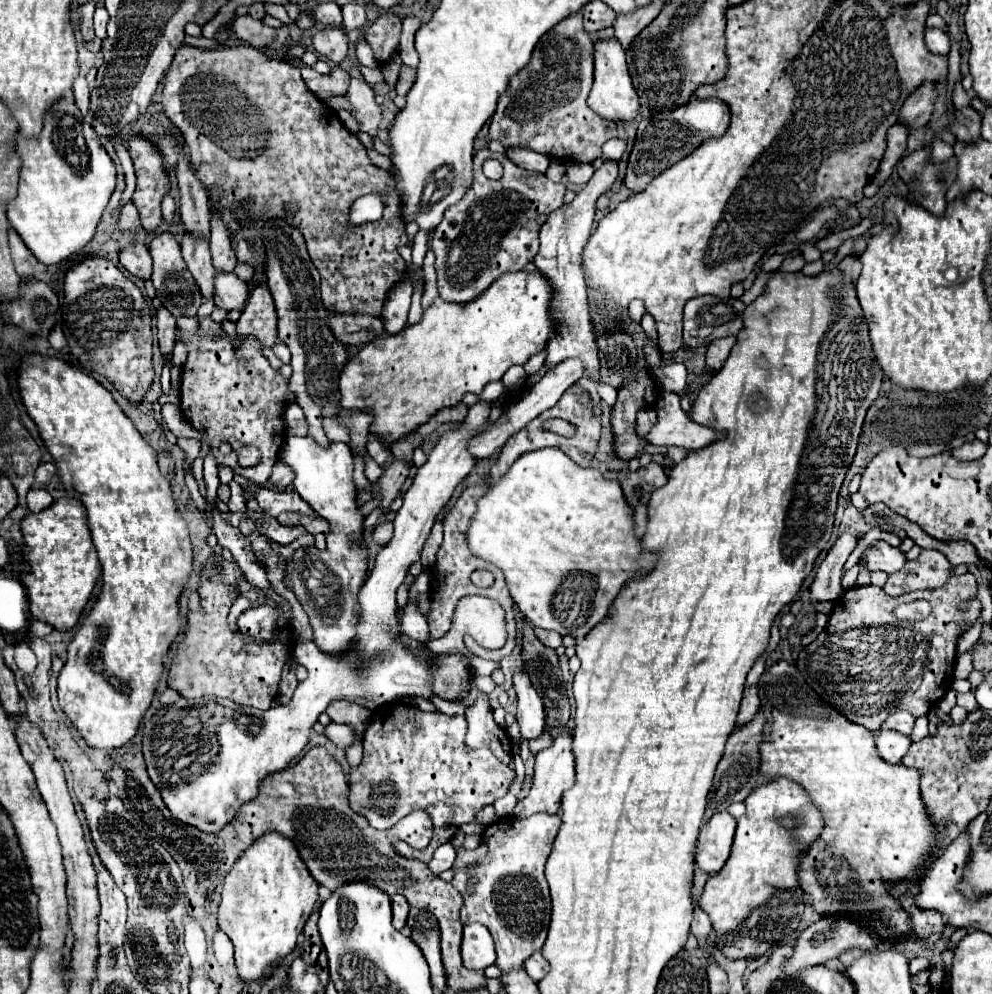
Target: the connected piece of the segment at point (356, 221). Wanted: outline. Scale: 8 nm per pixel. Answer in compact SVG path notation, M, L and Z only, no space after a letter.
M371 192L361 198L357 198L349 210L347 224L349 226L361 226L367 222L377 222L383 218L383 192Z

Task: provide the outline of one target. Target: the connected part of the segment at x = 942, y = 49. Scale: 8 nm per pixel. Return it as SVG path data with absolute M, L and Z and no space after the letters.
M927 28L925 32L925 42L927 42L927 48L933 50L935 54L939 56L947 56L949 50L951 50L951 42L949 42L949 36L943 32L943 30L937 30L937 28Z

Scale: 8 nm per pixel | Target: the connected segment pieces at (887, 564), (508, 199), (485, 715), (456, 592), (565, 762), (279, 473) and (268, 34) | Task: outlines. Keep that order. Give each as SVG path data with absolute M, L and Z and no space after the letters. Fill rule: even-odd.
M875 542L871 544L861 560L865 562L865 570L873 572L873 570L883 570L887 574L893 574L897 570L901 570L901 566L905 564L905 552L901 552L895 546L889 546L887 542Z
M491 150L475 152L473 172L473 186L457 206L445 210L441 224L435 228L437 234L433 232L431 238L439 296L447 302L469 302L501 274L523 270L539 250L541 226L537 218L563 204L565 186L561 182L551 182L545 174L519 168L505 154L493 154ZM487 158L503 164L503 176L499 180L489 180L483 174L483 162Z
M485 698L477 700L471 708L465 712L469 730L465 736L465 744L469 748L489 748L501 762L511 762L511 738L507 736L507 730L495 724L493 710L485 702Z
M475 484L475 486L471 486L471 488L465 488L463 494L461 494L461 496L457 498L457 502L453 504L449 516L447 516L445 522L443 522L443 526L445 526L445 540L443 540L439 552L437 552L435 572L431 574L431 592L429 592L429 594L431 594L431 612L429 612L429 616L427 616L427 622L429 622L431 638L441 638L443 634L449 632L451 620L453 620L453 614L455 614L455 608L457 608L457 602L459 602L463 596L481 594L481 596L487 596L487 598L491 598L491 600L497 600L497 602L501 604L501 608L505 610L505 622L507 622L507 634L509 634L509 636L507 636L507 644L505 644L503 648L499 648L499 650L487 650L487 648L479 646L471 636L465 636L465 646L467 646L473 654L477 654L477 656L481 656L481 658L501 660L503 656L511 654L511 650L513 650L513 646L515 646L515 612L513 612L513 600L511 600L511 596L509 596L509 590L507 590L507 586L505 586L505 578L503 578L501 570L495 568L495 566L491 566L489 562L481 560L481 558L475 558L475 556L469 552L467 540L465 540L465 530L467 530L469 518L471 518L473 512L475 512L475 500L477 500L483 492L485 492L483 484ZM479 568L489 570L489 572L495 576L493 586L489 586L489 588L479 588L479 586L475 586L475 584L471 582L471 574L473 574L475 570L479 570Z
M565 728L561 730L549 748L541 750L535 756L535 774L533 774L533 786L529 790L529 796L519 800L515 806L515 816L517 818L527 818L535 812L549 812L555 814L561 806L561 794L573 786L575 782L575 758L573 758L573 750L571 750L571 732Z
M275 462L273 470L271 470L271 476L269 476L269 482L277 488L277 490L285 490L287 484L293 482L293 470L289 466L285 466L283 462Z
M237 16L233 20L231 32L251 46L267 46L275 38L275 28L269 28L261 24L261 20L253 20L251 16Z

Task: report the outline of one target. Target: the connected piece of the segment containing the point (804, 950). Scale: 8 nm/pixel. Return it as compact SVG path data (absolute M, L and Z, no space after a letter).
M837 916L837 920L823 918L823 920L815 922L815 924L811 924L807 930L803 930L801 936L795 940L793 956L781 966L779 978L797 976L797 974L801 974L805 968L823 964L823 962L827 962L827 960L831 960L831 958L839 958L843 952L853 950L853 948L859 948L859 950L871 950L873 946L877 946L877 942L879 942L879 940L877 940L869 930L859 928L857 924L849 922L849 920L843 918L843 916Z

